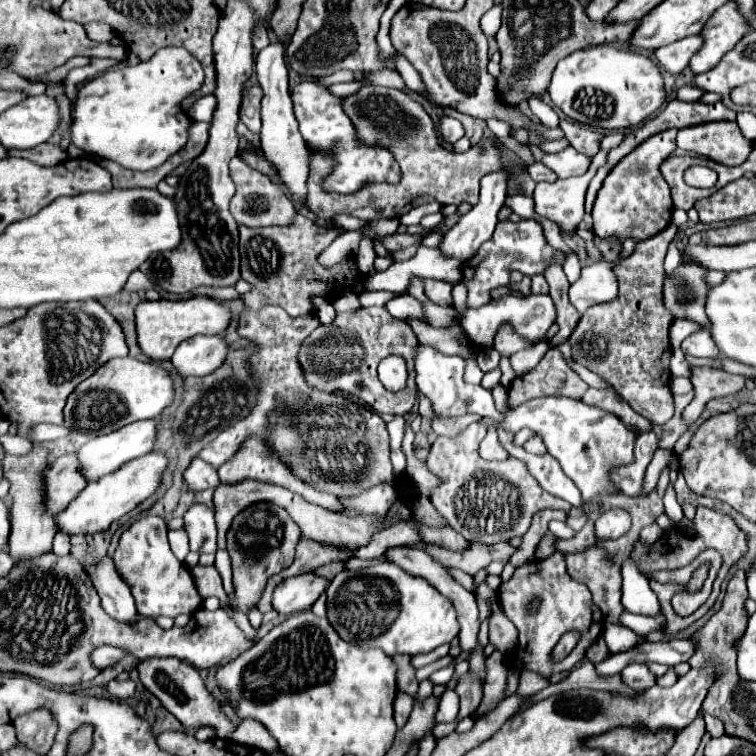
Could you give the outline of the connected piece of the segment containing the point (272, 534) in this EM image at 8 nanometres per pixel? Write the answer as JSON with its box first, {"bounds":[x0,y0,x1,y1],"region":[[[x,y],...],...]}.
{"bounds":[227,503,301,615],"region":[[[255,503],[235,517],[227,533],[227,551],[231,557],[235,587],[233,595],[227,595],[227,605],[233,611],[247,615],[253,607],[257,607],[259,597],[263,595],[263,589],[267,585],[267,579],[271,575],[281,573],[287,565],[291,565],[299,537],[301,537],[299,527],[293,523],[287,511],[279,509],[277,505]]]}

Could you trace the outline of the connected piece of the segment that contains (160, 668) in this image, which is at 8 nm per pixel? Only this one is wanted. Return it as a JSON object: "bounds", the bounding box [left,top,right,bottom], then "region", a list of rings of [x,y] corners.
{"bounds":[139,657,237,739],"region":[[[155,657],[155,659],[149,659],[149,661],[143,661],[139,663],[139,677],[141,677],[141,683],[163,703],[163,707],[173,713],[181,723],[183,727],[203,727],[203,725],[211,725],[217,733],[217,737],[221,739],[227,739],[235,729],[237,725],[231,723],[231,719],[223,713],[223,703],[219,699],[215,699],[207,689],[205,689],[205,683],[199,675],[199,669],[195,669],[191,663],[187,661],[181,661],[181,659],[175,659],[175,657]]]}

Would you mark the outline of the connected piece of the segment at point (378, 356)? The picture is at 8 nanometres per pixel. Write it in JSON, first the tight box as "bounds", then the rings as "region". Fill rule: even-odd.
{"bounds":[299,307,417,415],"region":[[[369,307],[359,309],[357,313],[341,313],[337,315],[333,325],[321,325],[315,329],[301,345],[299,361],[305,369],[307,383],[321,389],[321,391],[345,391],[351,395],[357,395],[367,405],[373,407],[375,413],[383,415],[405,415],[411,411],[415,403],[415,369],[413,369],[413,357],[417,349],[417,337],[413,329],[395,317],[387,313],[385,307]],[[390,355],[399,355],[407,361],[407,389],[401,389],[399,393],[391,393],[383,387],[383,383],[377,377],[377,365]]]}

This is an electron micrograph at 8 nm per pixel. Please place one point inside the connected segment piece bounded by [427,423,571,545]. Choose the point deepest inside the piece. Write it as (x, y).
(487, 501)

